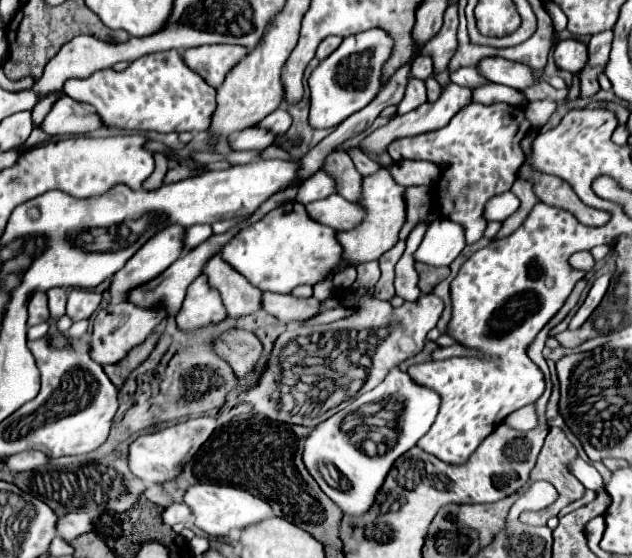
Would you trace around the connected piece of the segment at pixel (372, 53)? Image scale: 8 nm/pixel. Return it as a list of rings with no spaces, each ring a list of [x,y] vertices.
[[[369,29],[345,37],[343,43],[327,59],[323,59],[309,77],[309,91],[311,91],[309,125],[313,129],[333,129],[349,115],[369,105],[381,89],[379,83],[381,67],[389,59],[389,55],[391,55],[391,37],[381,29]]]

